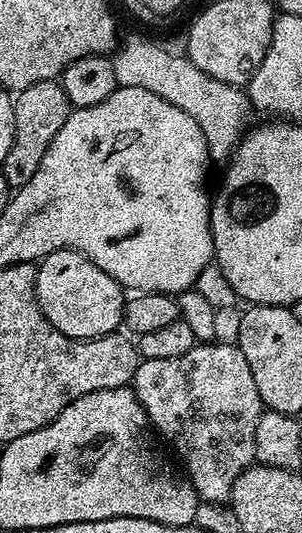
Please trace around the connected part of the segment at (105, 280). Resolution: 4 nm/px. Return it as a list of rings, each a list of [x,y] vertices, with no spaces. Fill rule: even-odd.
[[[61,248],[43,258],[37,269],[38,305],[44,318],[48,318],[60,334],[73,340],[95,340],[117,333],[123,327],[127,297],[122,285],[104,274],[87,256]]]

